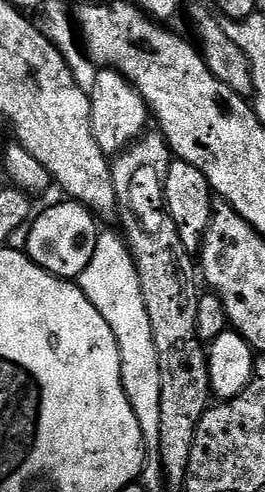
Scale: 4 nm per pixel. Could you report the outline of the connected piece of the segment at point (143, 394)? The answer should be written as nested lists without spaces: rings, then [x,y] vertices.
[[[103,231],[98,234],[96,250],[93,251],[89,265],[77,278],[77,284],[89,303],[97,307],[101,319],[109,323],[117,339],[123,390],[139,420],[146,452],[155,455],[159,452],[161,431],[161,367],[157,347],[153,343],[153,327],[149,327],[149,311],[145,311],[145,299],[135,260],[131,258],[126,240],[118,232],[115,233]]]

